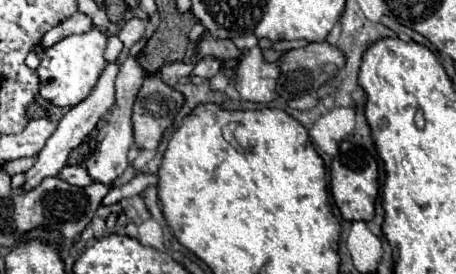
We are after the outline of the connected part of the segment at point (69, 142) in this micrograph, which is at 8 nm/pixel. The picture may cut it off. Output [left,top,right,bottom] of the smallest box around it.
[24,61,120,189]

